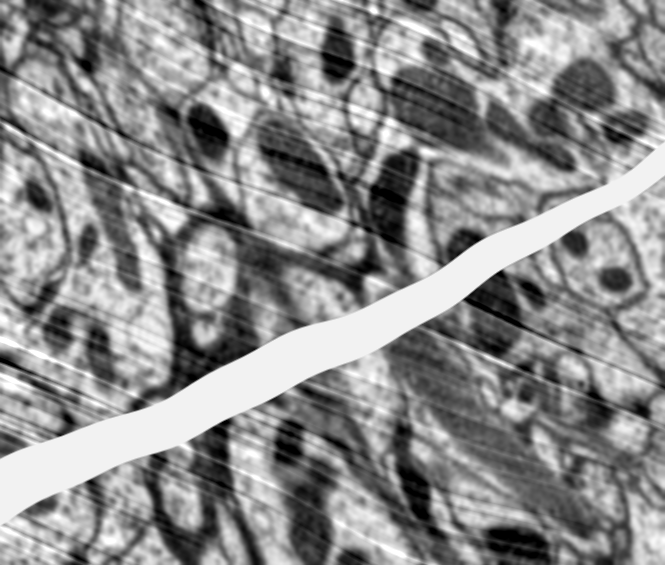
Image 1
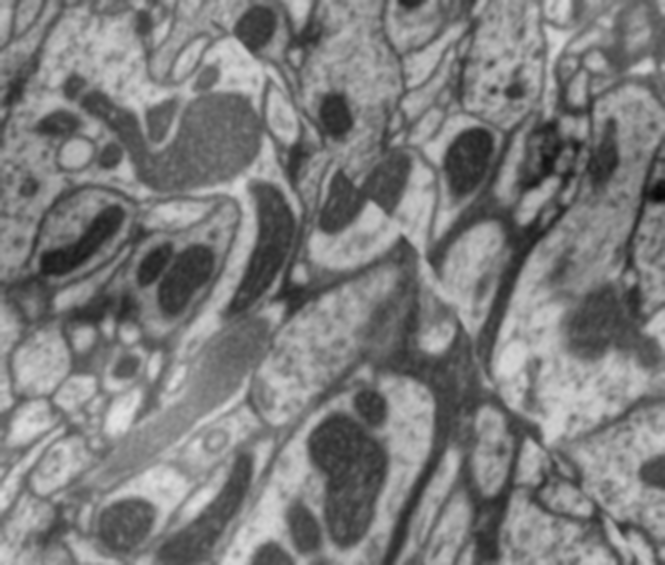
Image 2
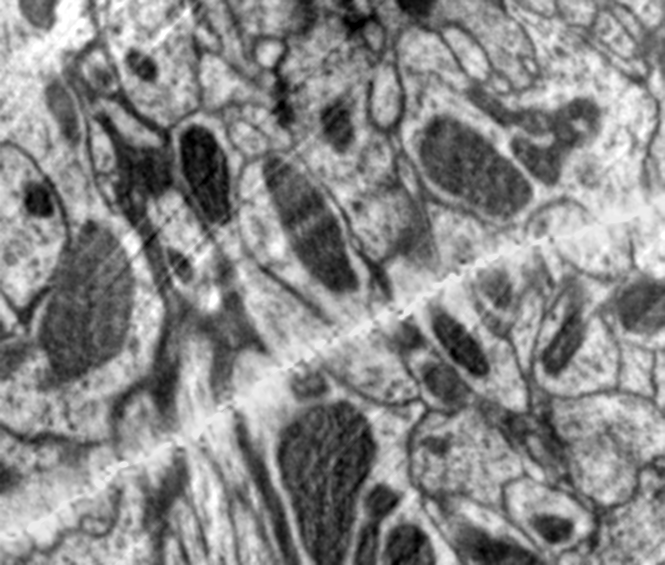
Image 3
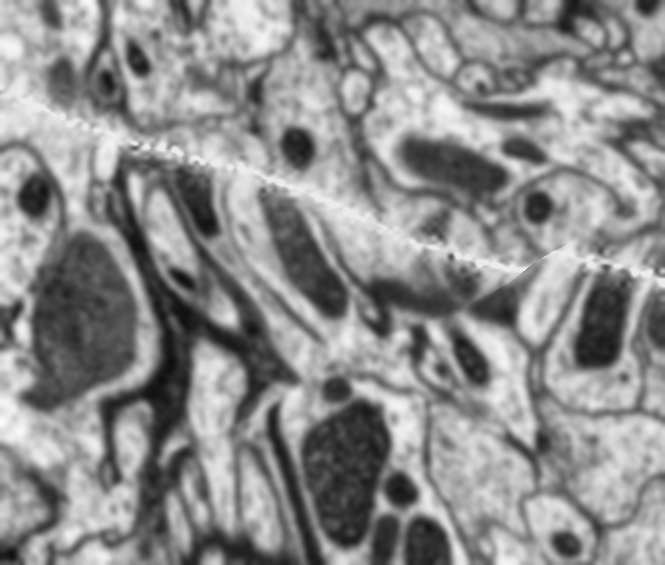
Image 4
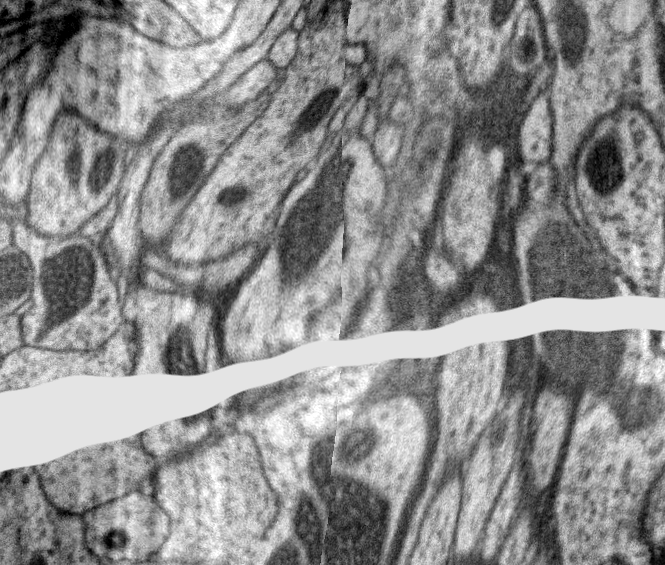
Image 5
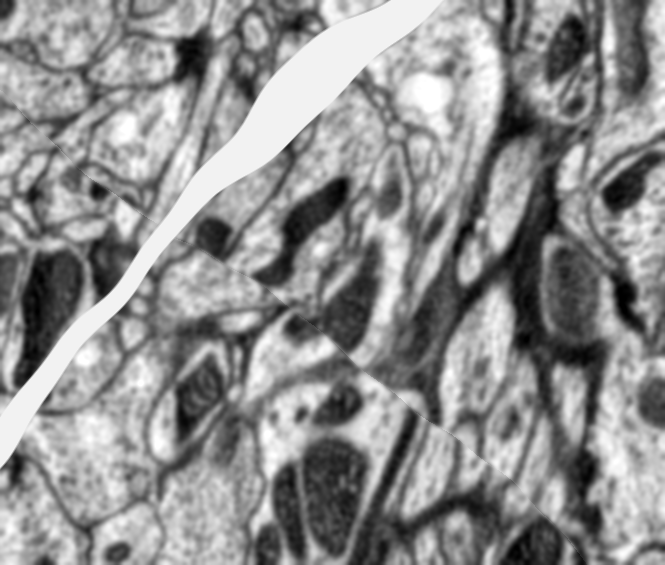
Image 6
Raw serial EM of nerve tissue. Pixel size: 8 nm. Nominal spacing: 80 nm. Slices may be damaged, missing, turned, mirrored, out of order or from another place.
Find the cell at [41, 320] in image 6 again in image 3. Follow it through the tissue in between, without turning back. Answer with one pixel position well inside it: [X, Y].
[572, 356]

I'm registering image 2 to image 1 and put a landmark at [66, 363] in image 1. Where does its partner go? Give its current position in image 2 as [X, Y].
[586, 387]

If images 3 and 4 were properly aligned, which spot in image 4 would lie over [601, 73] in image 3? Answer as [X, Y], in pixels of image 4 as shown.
[579, 67]

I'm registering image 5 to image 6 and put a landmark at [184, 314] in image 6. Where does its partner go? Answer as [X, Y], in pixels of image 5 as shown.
[169, 276]

